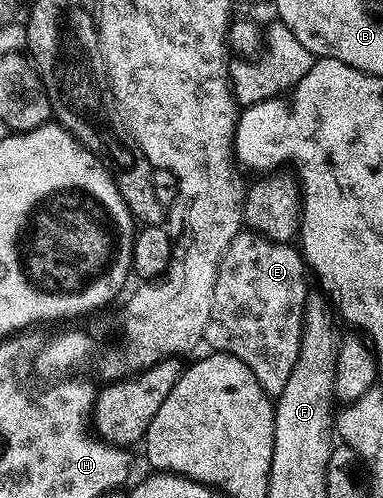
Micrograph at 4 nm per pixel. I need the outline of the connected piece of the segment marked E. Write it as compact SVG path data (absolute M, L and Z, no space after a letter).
M239 232L235 235L218 262L212 312L204 339L211 351L244 360L244 364L252 368L252 376L256 376L258 383L271 396L277 396L284 384L288 384L288 376L292 376L292 368L300 352L302 316L306 313L308 267L301 253L292 247L290 242L274 242L257 232Z

